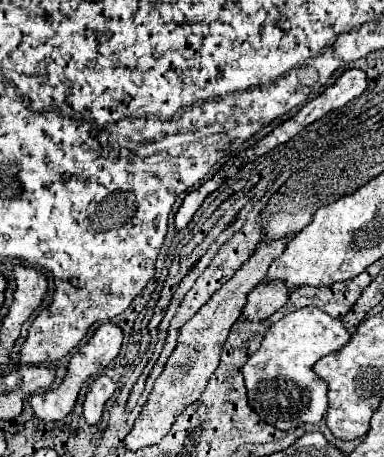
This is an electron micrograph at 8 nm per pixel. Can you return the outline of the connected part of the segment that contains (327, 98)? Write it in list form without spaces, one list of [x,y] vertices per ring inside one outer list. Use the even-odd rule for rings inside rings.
[[[348,69],[348,71],[344,71],[342,73],[342,77],[332,85],[332,87],[328,87],[322,95],[318,95],[314,101],[310,101],[310,103],[306,103],[292,119],[288,119],[288,121],[284,121],[282,125],[278,125],[270,135],[266,135],[262,141],[258,141],[254,147],[250,147],[246,153],[248,153],[248,159],[258,159],[258,157],[262,157],[264,153],[268,153],[270,149],[274,149],[274,147],[278,147],[280,143],[286,143],[286,141],[290,141],[296,133],[300,133],[304,127],[308,127],[310,123],[314,123],[316,119],[322,119],[324,115],[328,115],[332,109],[338,109],[338,107],[342,107],[342,105],[346,105],[348,101],[352,101],[354,97],[360,97],[364,91],[366,91],[366,87],[368,87],[368,77],[366,77],[366,73],[364,71],[360,71],[360,69]]]

